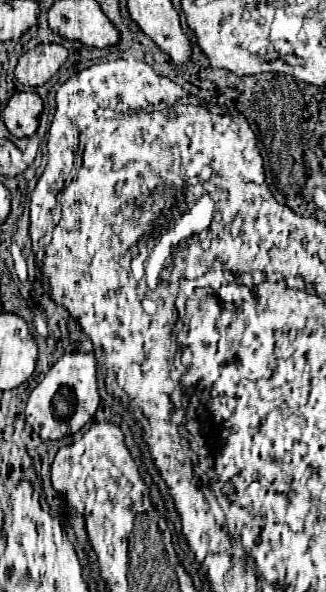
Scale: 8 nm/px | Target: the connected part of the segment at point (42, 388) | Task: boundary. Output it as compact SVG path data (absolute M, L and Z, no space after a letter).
M92 353L62 355L46 377L32 389L26 403L26 421L44 439L62 439L80 431L96 413L100 403L96 385L96 359Z

